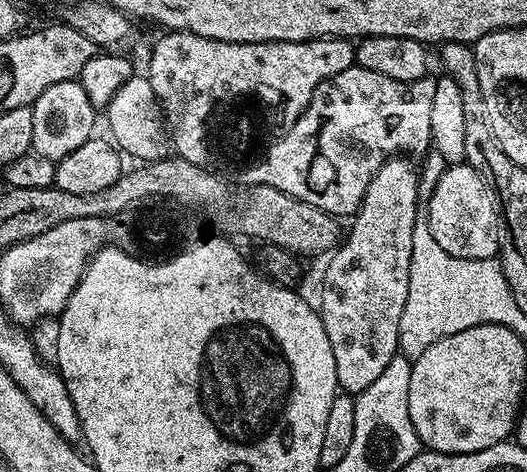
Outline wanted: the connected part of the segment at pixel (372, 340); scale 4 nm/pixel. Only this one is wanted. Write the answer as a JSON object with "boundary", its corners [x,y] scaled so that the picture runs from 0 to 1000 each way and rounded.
{"boundary":[[[746,337],[721,352],[694,405],[681,451],[674,453],[666,470],[670,477],[660,494],[660,519],[647,517],[620,547],[622,564],[615,570],[615,614],[607,621],[607,638],[603,636],[603,661],[611,676],[611,693],[619,693],[619,712],[626,716],[626,737],[634,744],[638,814],[660,837],[694,828],[694,820],[710,811],[717,794],[725,794],[732,769],[740,769],[740,761],[753,754],[759,735],[755,676],[763,676],[763,650],[770,650],[782,500],[793,458],[789,367],[774,341],[780,339]]]}

